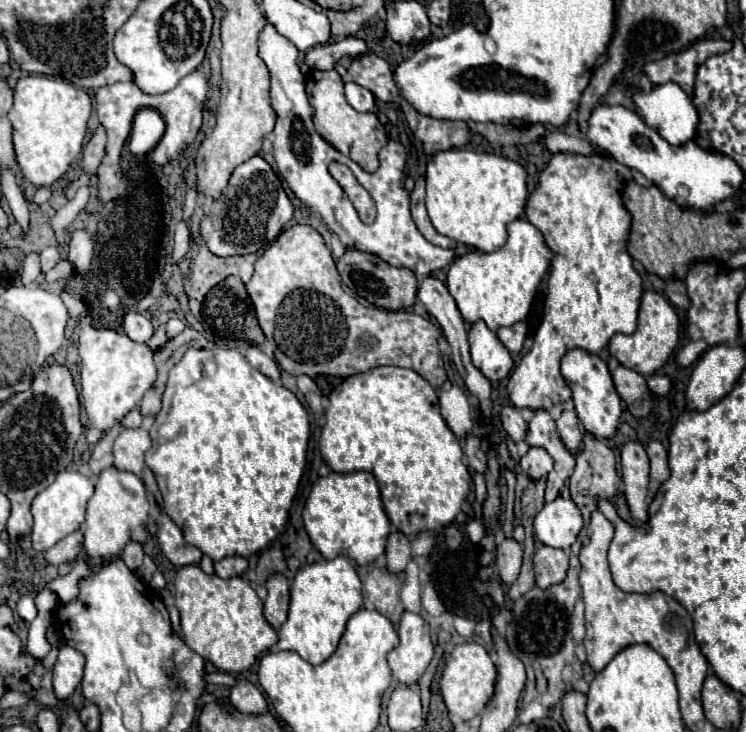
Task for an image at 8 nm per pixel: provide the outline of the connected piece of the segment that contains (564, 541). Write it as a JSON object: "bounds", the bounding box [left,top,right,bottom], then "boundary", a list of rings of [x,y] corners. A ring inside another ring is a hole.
{"bounds":[534,497,582,547],"boundary":[[[556,497],[552,503],[546,503],[534,519],[536,537],[550,547],[570,547],[578,539],[582,529],[582,517],[572,499]]]}

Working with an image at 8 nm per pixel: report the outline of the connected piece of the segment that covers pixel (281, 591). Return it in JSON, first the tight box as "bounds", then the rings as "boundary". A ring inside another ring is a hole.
{"bounds":[264,575,288,629],"boundary":[[[274,575],[266,583],[268,597],[264,601],[264,617],[274,627],[280,629],[288,619],[288,581],[282,575]]]}

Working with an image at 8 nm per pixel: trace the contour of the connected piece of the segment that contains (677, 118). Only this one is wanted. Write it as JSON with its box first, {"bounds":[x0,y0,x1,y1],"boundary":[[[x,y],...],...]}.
{"bounds":[634,83,698,147],"boundary":[[[664,83],[664,85],[658,85],[652,89],[652,93],[636,93],[634,97],[634,105],[640,107],[640,113],[644,115],[646,123],[652,127],[658,129],[660,137],[666,139],[670,145],[678,147],[678,145],[684,145],[686,141],[690,141],[696,133],[696,127],[698,127],[698,113],[696,113],[696,107],[692,105],[690,97],[676,85],[676,83]]]}

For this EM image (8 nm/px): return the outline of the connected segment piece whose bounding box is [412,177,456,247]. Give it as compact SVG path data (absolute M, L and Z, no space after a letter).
M418 177L418 179L416 179L416 187L414 187L414 191L412 191L412 219L414 219L416 227L418 227L418 231L420 231L430 243L434 243L434 245L438 245L438 247L456 247L456 241L440 235L440 233L432 227L432 223L430 223L430 219L428 219L426 205L424 205L424 177Z

